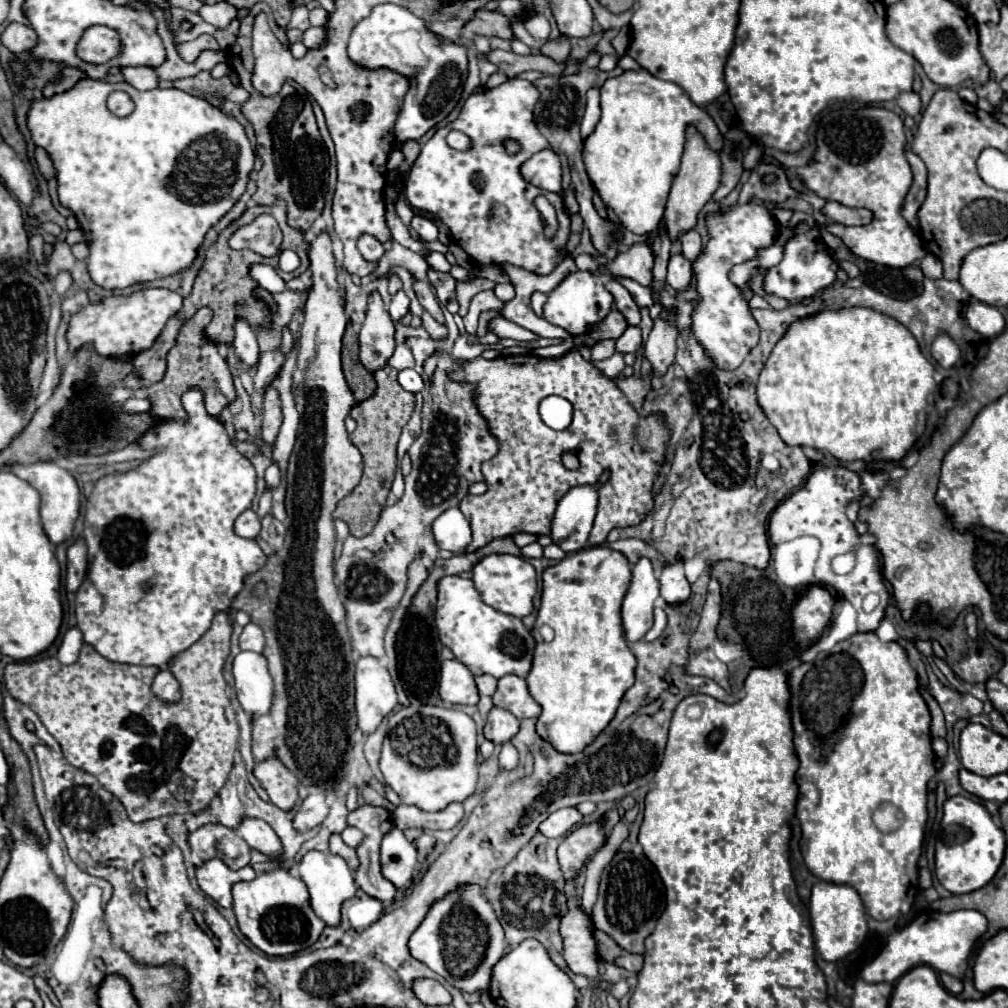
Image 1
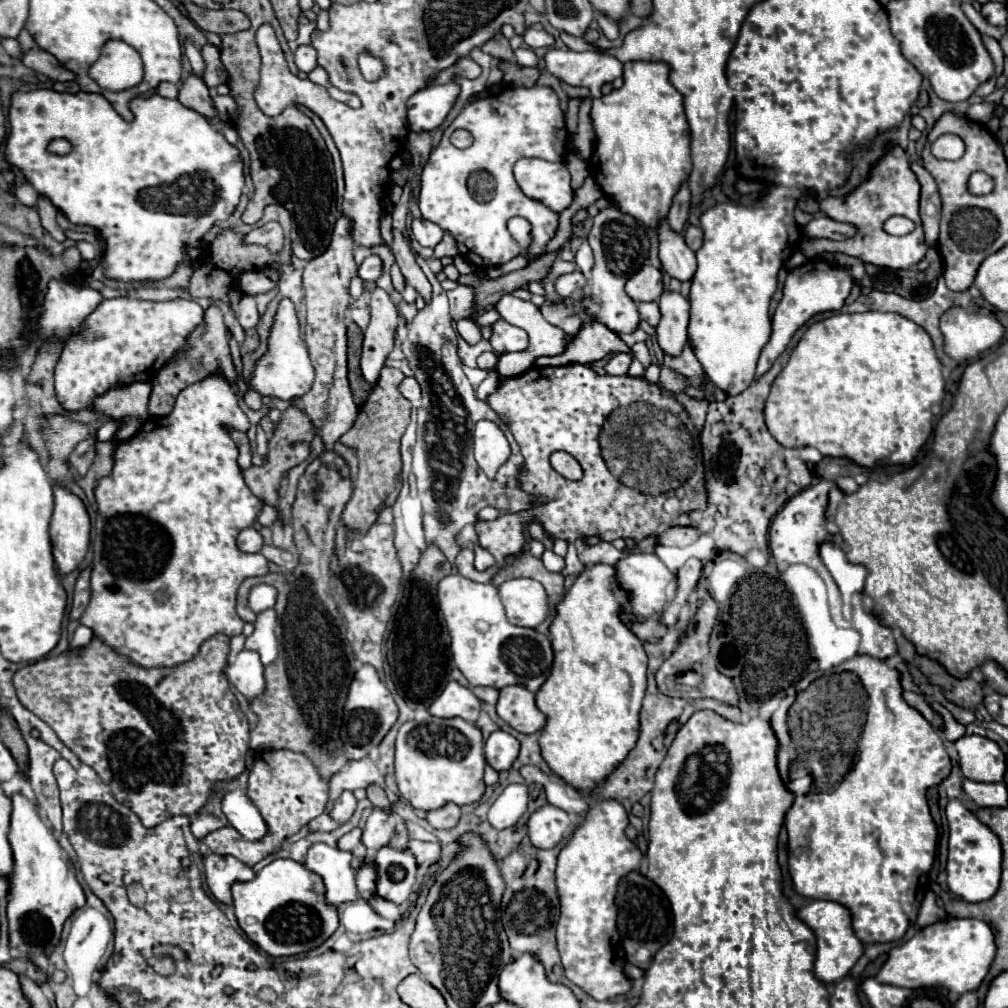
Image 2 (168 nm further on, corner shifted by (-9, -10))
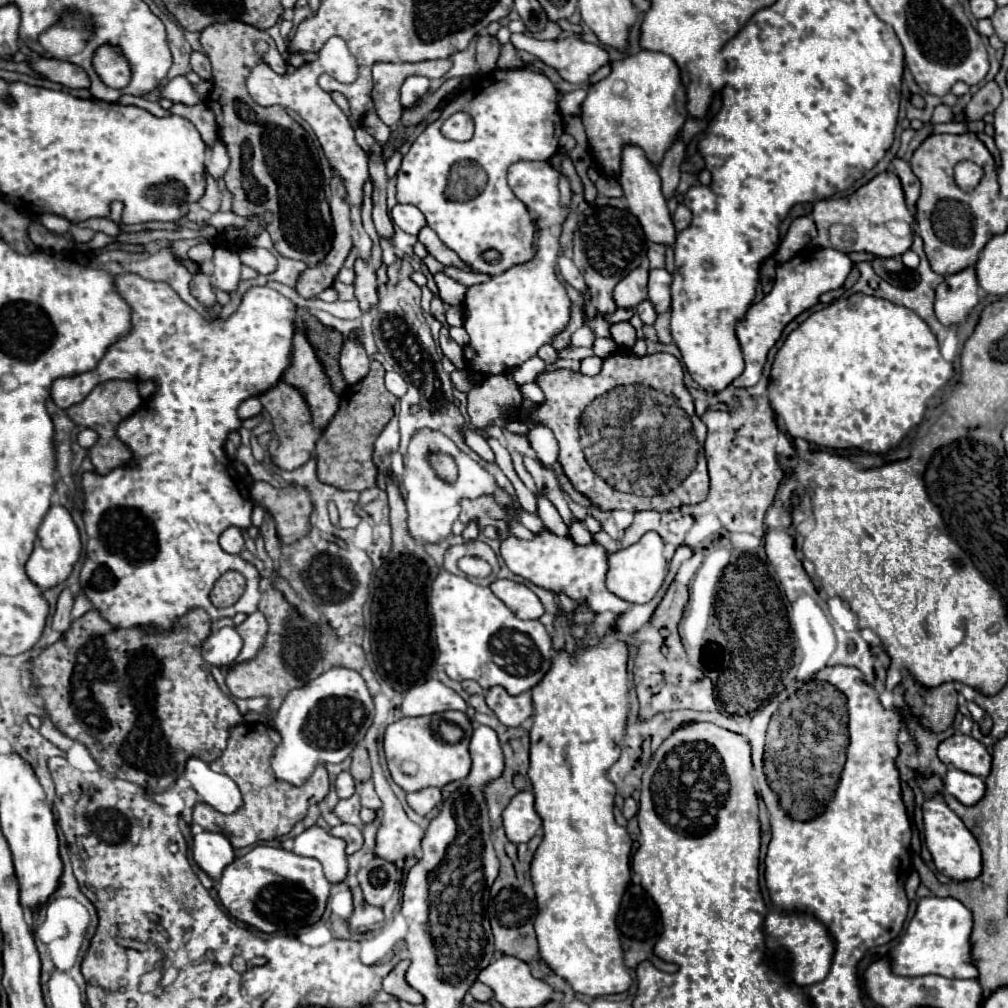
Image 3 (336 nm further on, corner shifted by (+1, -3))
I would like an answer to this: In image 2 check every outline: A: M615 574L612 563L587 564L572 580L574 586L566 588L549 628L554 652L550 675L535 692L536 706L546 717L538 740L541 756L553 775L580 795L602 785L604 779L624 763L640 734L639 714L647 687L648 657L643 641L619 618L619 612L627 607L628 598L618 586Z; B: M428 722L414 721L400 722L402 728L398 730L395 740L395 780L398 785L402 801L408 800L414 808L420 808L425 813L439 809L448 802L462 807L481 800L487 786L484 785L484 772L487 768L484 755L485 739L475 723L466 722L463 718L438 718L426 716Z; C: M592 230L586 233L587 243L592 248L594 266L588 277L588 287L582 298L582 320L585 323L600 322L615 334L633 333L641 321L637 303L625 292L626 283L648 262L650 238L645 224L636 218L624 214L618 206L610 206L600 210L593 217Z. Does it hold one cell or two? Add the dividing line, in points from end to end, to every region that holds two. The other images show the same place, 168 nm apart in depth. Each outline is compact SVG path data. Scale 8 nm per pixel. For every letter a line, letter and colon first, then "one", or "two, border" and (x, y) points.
A: one
B: one
C: one

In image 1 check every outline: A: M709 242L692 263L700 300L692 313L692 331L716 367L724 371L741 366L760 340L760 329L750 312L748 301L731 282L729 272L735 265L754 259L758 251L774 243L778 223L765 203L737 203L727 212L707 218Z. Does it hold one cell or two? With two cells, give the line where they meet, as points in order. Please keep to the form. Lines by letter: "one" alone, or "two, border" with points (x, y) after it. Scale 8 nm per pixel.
A: one

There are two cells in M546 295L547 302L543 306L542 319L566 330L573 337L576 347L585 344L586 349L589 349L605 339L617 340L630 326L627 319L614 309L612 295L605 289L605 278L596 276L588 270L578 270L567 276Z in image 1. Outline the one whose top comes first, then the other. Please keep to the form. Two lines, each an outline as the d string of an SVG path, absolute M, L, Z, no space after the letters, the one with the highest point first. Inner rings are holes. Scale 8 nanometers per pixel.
M578 270L578 272L567 276L546 295L547 302L543 306L542 319L547 320L547 323L563 328L572 337L589 334L614 309L612 295L605 289L605 278L596 276L588 270Z
M613 309L599 326L593 328L593 330L585 336L573 337L573 341L576 347L580 347L580 344L585 344L586 349L589 349L597 342L605 339L614 338L617 340L629 326L630 324L627 322L627 319L624 319L624 316L620 315L620 312Z

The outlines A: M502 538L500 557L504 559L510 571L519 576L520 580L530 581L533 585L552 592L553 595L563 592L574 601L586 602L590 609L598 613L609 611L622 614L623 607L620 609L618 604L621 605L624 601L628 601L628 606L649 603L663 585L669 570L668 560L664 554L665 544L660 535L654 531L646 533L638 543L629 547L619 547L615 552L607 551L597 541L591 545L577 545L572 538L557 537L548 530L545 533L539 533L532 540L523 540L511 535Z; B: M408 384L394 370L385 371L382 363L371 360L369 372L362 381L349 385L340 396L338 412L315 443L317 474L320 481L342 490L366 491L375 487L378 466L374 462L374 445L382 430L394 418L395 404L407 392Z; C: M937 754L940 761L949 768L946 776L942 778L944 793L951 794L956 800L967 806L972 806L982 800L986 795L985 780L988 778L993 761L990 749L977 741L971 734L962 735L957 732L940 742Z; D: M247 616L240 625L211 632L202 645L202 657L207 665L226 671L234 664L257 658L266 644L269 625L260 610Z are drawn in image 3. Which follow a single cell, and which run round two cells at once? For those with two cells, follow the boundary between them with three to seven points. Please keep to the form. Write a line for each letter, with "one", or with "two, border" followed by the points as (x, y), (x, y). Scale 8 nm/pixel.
A: two, border (608, 551), (606, 553), (607, 570), (604, 579), (605, 586), (621, 601)
B: two, border (385, 372), (384, 384), (398, 398)
C: two, border (949, 768), (955, 767), (985, 779)
D: two, border (235, 627), (235, 630), (242, 639), (242, 648), (235, 659), (236, 663)

